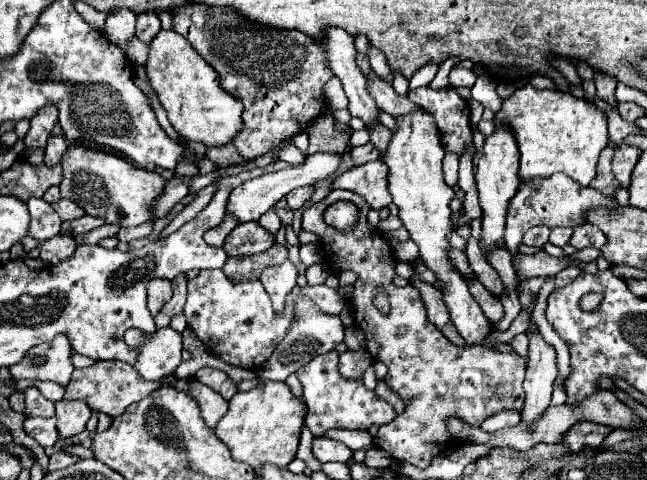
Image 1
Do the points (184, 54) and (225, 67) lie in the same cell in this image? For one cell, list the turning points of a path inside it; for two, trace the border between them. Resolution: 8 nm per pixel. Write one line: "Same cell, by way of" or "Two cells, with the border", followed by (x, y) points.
Two cells, with the border (181, 35), (202, 56), (202, 59), (205, 59), (208, 65), (211, 65), (216, 70), (220, 86)

